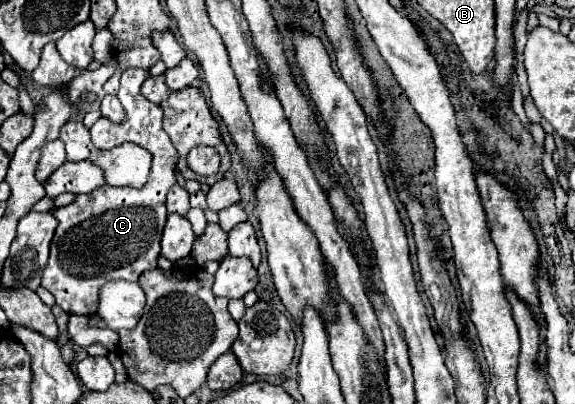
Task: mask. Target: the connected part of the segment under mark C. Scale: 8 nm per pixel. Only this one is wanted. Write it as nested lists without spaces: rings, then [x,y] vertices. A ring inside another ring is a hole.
[[[147,68],[123,70],[117,98],[125,108],[125,120],[121,124],[113,124],[111,120],[105,120],[105,116],[101,116],[91,126],[91,140],[99,150],[109,150],[121,142],[133,142],[133,144],[141,144],[153,154],[153,164],[147,184],[141,190],[113,188],[105,184],[89,194],[79,194],[69,206],[51,210],[53,216],[59,220],[59,226],[51,242],[49,262],[43,268],[41,286],[55,296],[55,302],[67,314],[93,316],[97,312],[97,304],[95,304],[95,300],[99,300],[97,292],[105,282],[113,278],[137,282],[145,270],[157,268],[157,258],[161,250],[159,248],[161,238],[157,236],[161,236],[165,228],[165,218],[167,218],[165,196],[169,188],[175,184],[175,164],[179,156],[161,126],[163,124],[161,108],[145,100],[139,92],[147,76],[149,76]]]

